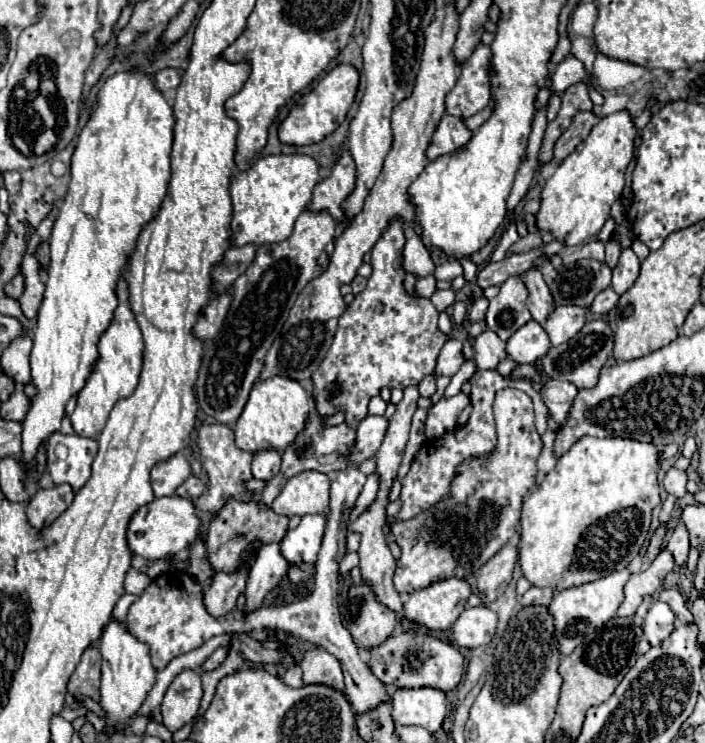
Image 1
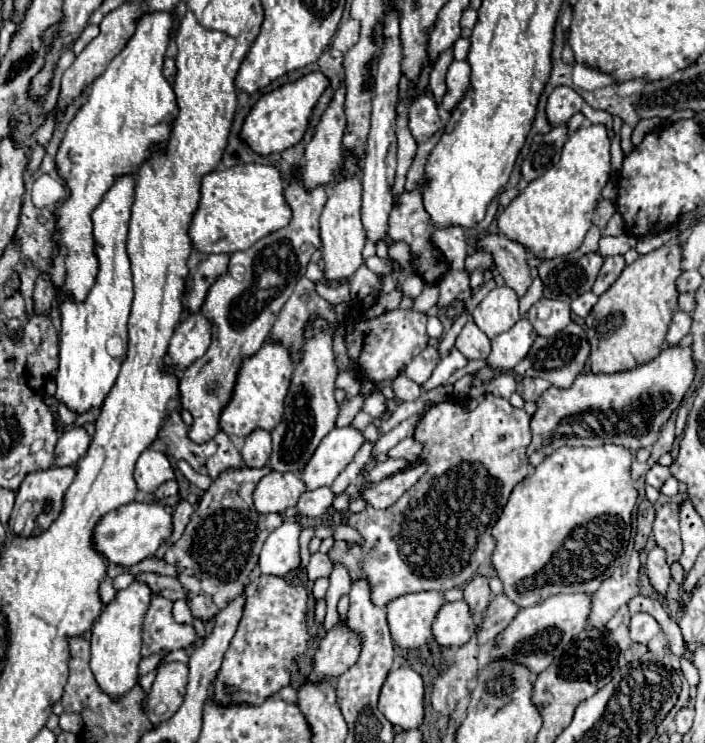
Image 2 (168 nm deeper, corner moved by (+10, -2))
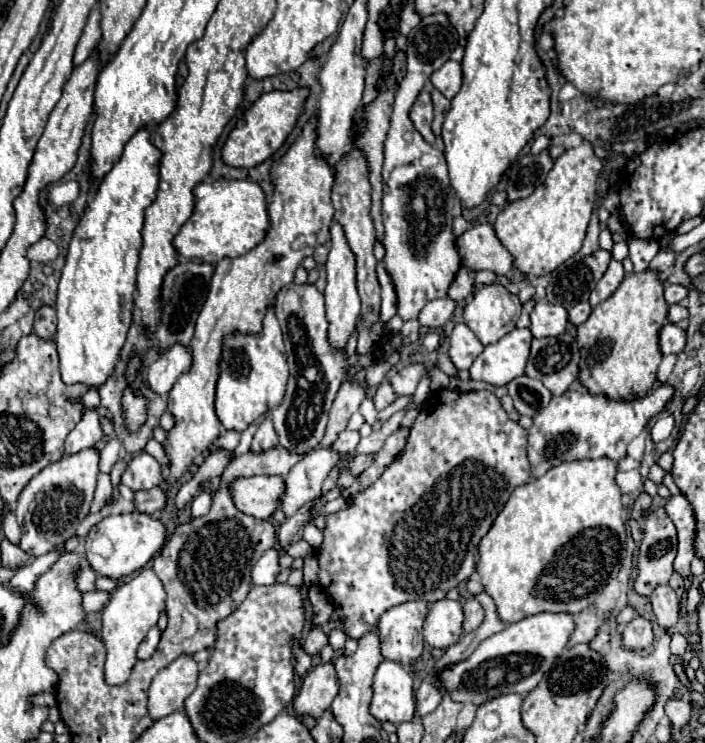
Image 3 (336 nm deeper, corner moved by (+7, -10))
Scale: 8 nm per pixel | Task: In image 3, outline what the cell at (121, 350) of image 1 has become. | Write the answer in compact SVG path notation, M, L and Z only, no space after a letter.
M140 128L124 146L120 160L102 178L96 196L86 206L74 230L56 300L56 346L66 384L84 382L98 388L114 372L132 322L132 294L136 290L144 210L156 200L160 158L162 152L152 144L150 130Z

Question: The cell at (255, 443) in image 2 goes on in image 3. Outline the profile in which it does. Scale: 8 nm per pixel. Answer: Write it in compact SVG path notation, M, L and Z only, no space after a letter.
M266 418L266 420L258 426L258 430L256 430L256 434L254 434L252 450L254 450L254 452L260 452L260 450L268 450L268 448L272 448L272 446L276 446L276 444L278 444L278 434L276 434L276 430L274 430L274 426L272 426L272 420Z

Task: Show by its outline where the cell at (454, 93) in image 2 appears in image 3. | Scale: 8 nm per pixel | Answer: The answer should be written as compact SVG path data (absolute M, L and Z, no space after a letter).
M454 60L444 62L444 66L432 72L430 76L430 84L436 90L440 90L446 98L456 96L456 90L460 90L460 82L462 82L462 70L460 70L460 64Z

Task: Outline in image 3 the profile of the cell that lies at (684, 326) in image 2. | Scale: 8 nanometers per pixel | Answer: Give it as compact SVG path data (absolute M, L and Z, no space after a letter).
M666 322L660 330L660 352L666 356L666 354L680 354L686 346L686 332L672 324L672 322Z

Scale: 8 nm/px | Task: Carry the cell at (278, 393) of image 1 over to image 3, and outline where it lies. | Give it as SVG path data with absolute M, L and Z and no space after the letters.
M274 306L264 314L260 334L226 334L222 342L220 376L216 384L216 414L226 430L246 430L260 414L274 410L286 390L288 364L280 324L274 316Z

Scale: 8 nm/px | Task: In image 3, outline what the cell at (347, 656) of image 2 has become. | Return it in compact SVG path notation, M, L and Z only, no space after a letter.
M318 664L304 676L300 694L294 698L294 714L320 718L324 710L330 710L336 694L338 678L334 664Z

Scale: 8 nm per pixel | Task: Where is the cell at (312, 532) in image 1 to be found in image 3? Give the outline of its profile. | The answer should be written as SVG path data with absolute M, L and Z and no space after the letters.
M276 548L266 550L252 568L252 586L270 586L276 582L278 574L280 574L278 550Z

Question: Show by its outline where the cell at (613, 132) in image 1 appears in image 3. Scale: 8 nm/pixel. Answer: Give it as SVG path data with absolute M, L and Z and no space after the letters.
M582 142L578 148L566 150L548 172L548 178L528 198L506 204L496 222L494 232L514 258L514 268L526 276L544 276L572 258L586 236L596 200L596 180L602 172L592 144Z

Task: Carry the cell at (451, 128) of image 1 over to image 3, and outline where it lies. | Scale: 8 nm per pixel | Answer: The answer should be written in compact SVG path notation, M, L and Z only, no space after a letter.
M422 90L416 98L416 102L410 108L410 120L414 122L416 130L424 136L428 144L434 144L434 134L430 130L432 124L432 98L428 90Z

